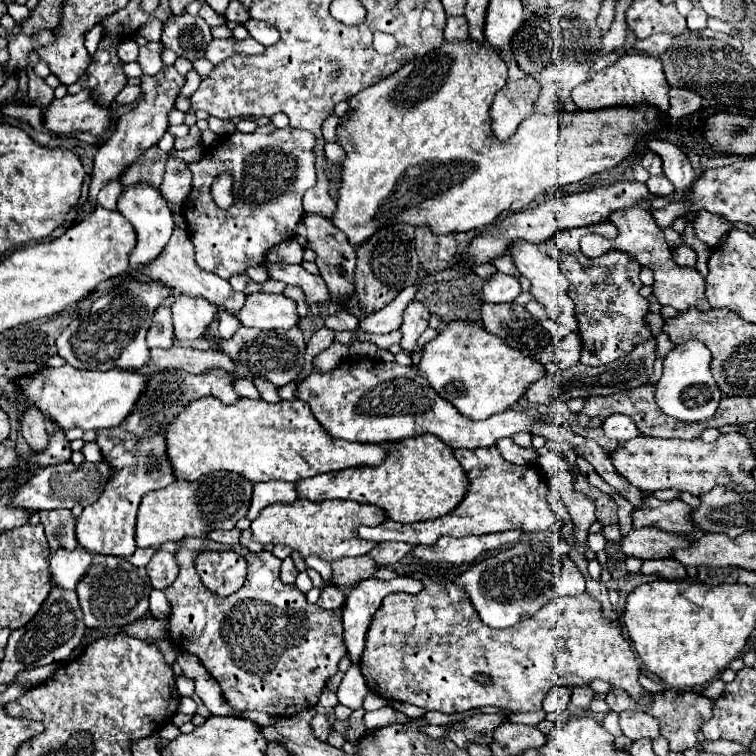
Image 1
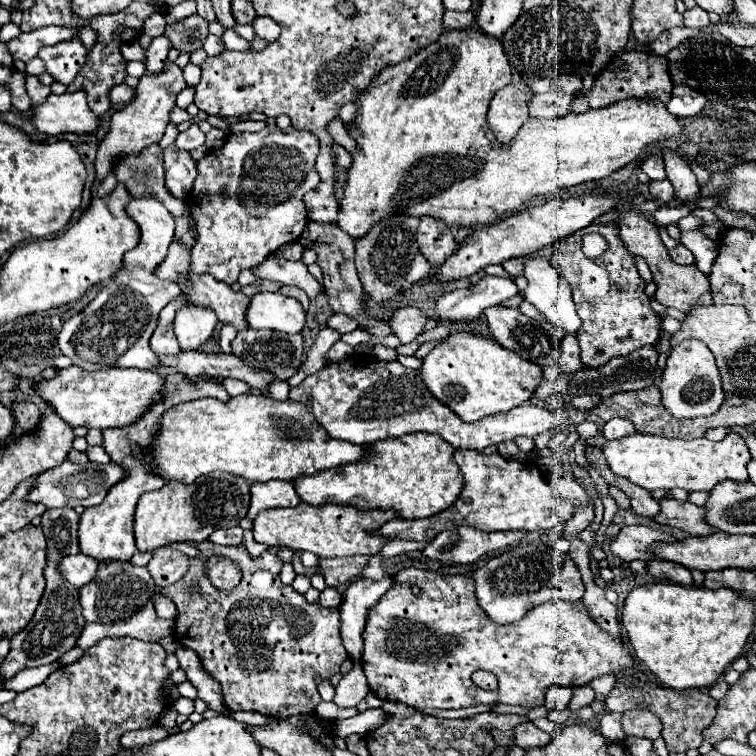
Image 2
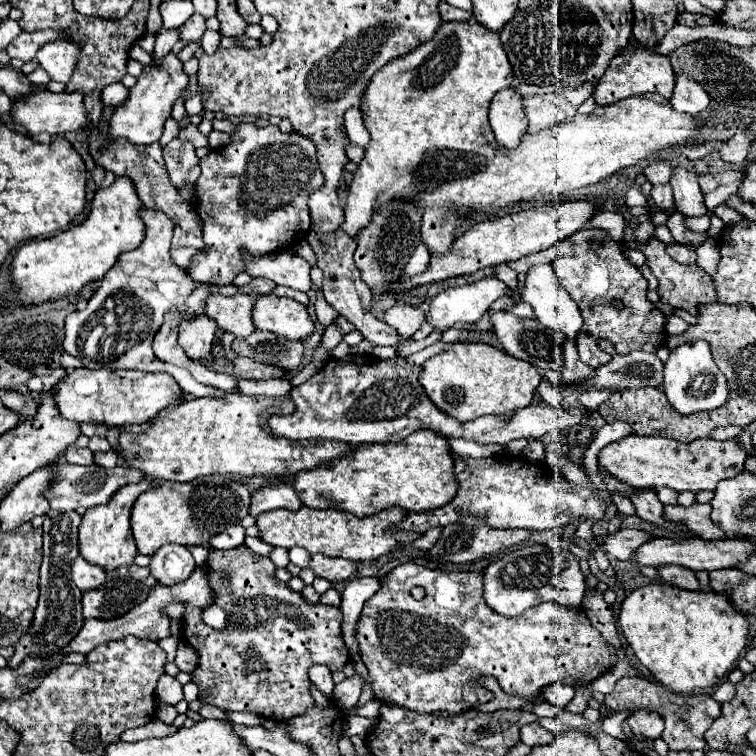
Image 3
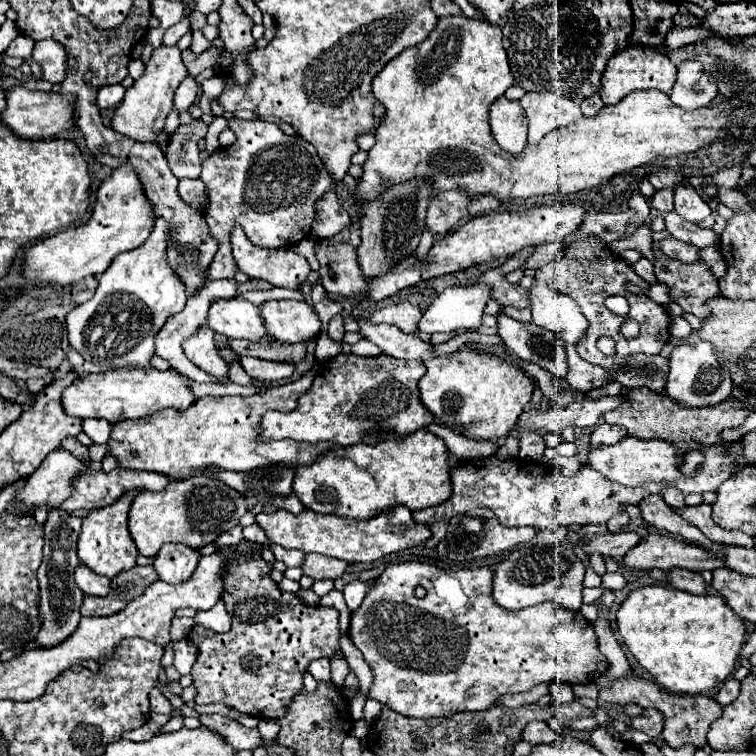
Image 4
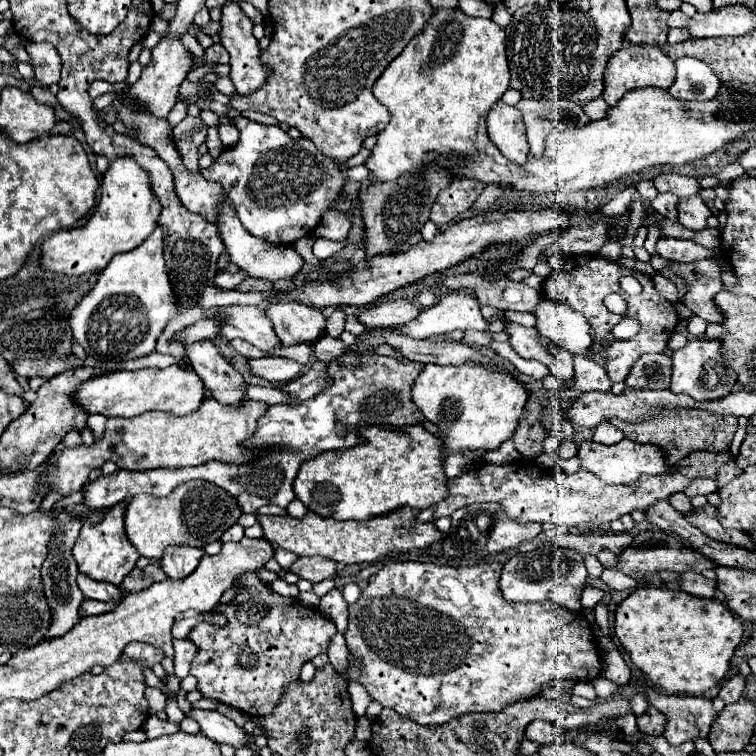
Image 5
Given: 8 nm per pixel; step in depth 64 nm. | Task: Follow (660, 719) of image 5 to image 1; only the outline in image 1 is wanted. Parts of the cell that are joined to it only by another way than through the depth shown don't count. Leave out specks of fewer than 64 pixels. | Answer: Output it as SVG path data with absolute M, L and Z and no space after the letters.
M622 712L620 714L620 728L624 736L630 740L640 740L640 738L658 738L660 736L660 726L658 720L646 712Z

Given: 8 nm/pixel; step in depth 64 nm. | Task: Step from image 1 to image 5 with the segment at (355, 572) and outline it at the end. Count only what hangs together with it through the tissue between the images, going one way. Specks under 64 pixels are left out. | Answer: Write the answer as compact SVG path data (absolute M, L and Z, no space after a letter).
M310 556L310 558L298 558L286 572L294 572L298 578L310 580L310 582L322 582L326 578L336 576L336 562L326 560L322 556Z

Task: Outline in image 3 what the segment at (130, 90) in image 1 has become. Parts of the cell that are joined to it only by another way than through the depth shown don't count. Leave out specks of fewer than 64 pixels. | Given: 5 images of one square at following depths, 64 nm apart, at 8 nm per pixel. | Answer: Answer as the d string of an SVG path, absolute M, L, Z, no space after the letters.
M120 82L110 84L102 92L102 104L104 106L120 106L128 98L128 88L124 88Z

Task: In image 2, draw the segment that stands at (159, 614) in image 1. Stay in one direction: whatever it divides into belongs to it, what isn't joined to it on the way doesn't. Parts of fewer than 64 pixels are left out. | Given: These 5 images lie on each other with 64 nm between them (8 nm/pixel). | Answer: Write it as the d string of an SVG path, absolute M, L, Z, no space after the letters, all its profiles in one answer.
M158 594L158 598L154 598L156 602L154 602L154 608L156 608L156 614L158 616L162 616L162 618L170 618L170 620L174 620L176 618L176 604L170 600L170 598L166 598L166 596L162 596L162 594Z

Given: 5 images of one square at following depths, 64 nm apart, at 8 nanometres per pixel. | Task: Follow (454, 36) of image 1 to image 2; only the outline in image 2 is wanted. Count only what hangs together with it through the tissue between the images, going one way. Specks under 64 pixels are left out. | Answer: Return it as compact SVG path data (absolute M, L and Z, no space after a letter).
M446 10L444 12L444 28L470 28L474 24L474 14L472 12L456 12L456 10Z

